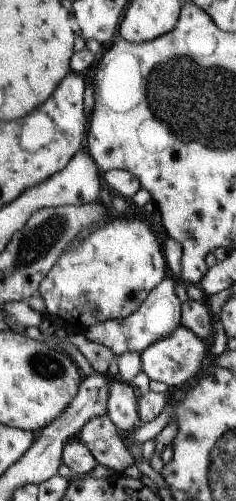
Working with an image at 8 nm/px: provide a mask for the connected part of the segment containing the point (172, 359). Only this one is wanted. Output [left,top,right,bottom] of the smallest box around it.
[138,326,209,390]

